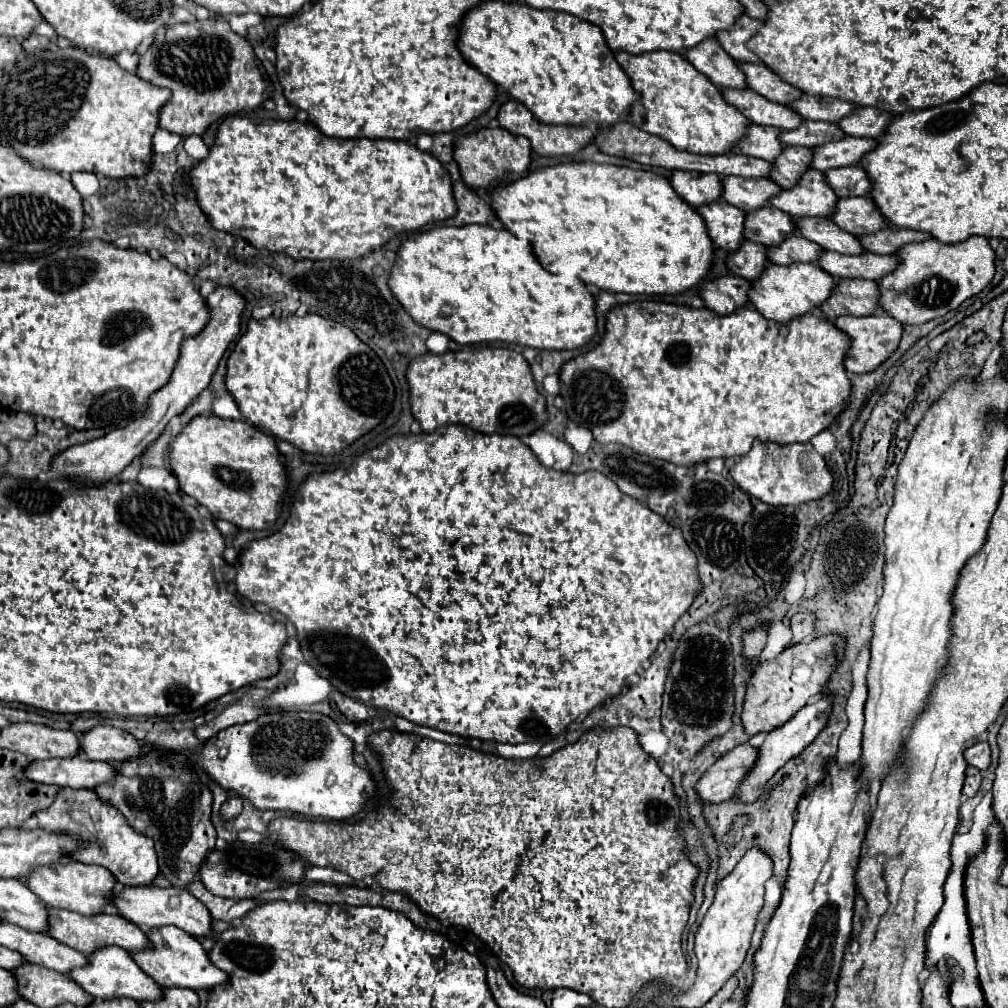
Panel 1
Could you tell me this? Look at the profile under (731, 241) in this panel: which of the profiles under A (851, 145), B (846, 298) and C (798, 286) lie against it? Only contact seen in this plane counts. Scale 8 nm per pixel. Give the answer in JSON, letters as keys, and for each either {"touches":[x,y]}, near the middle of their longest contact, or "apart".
{"A":"apart","B":"apart","C":"apart"}

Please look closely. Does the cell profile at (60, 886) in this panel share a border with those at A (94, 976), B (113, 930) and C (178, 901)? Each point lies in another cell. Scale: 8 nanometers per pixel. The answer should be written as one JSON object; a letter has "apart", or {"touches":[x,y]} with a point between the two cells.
{"A":"apart","B":{"touches":[77,913]},"C":{"touches":[113,897]}}

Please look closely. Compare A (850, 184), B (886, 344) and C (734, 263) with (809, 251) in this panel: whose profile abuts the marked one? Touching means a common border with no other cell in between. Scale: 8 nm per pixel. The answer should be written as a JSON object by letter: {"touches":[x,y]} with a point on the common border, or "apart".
{"A":"apart","B":"apart","C":{"touches":[768,256]}}

